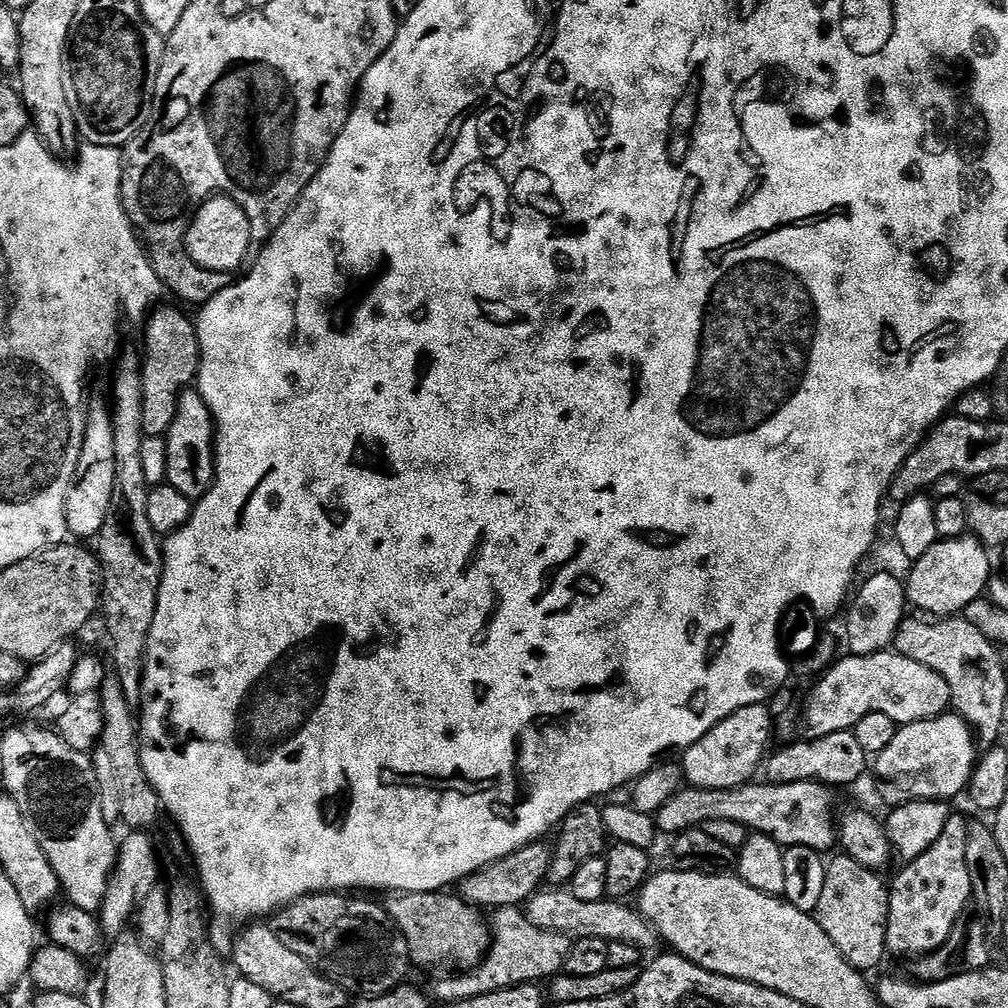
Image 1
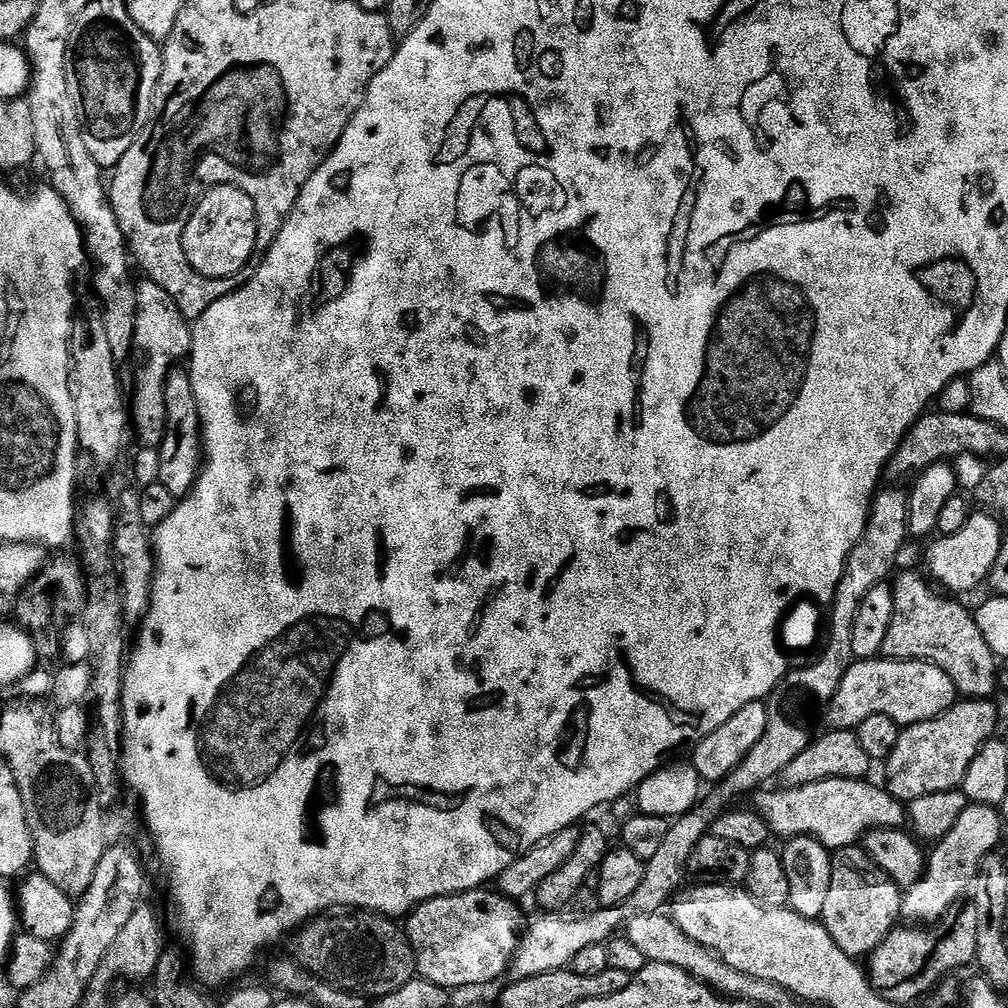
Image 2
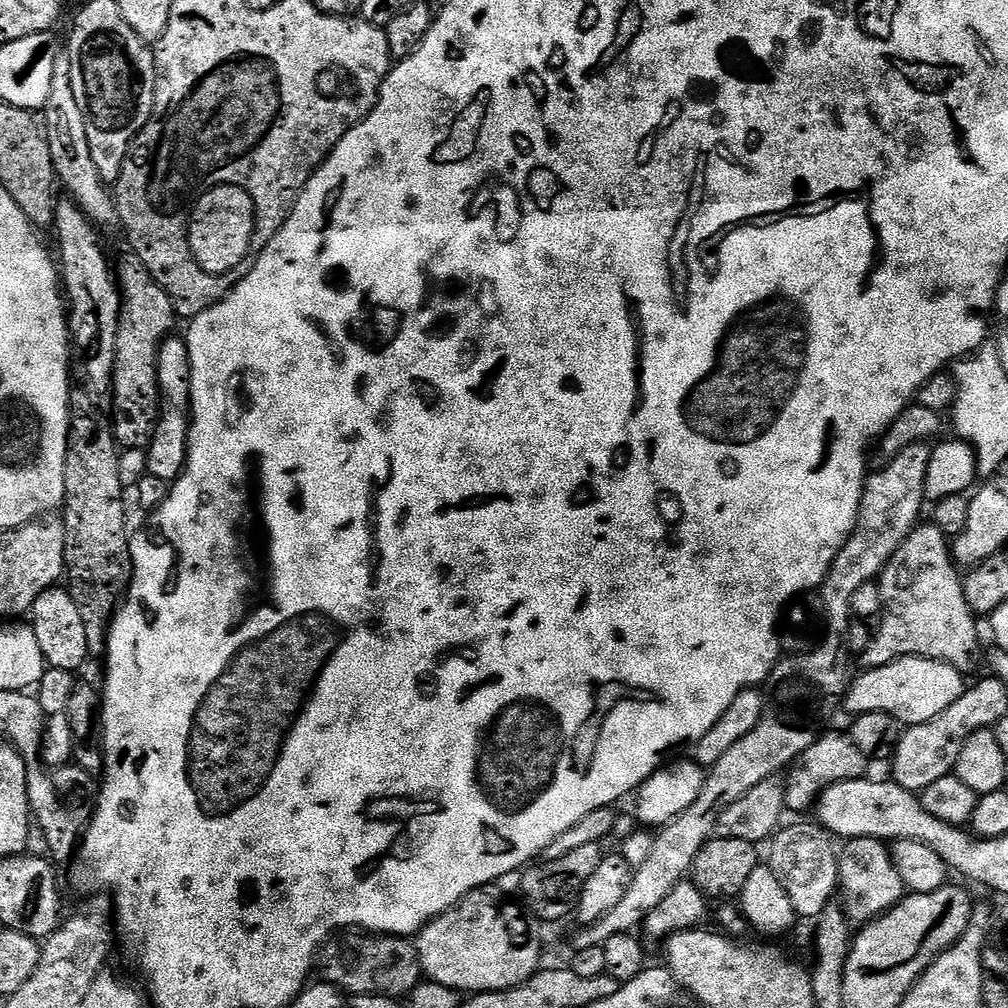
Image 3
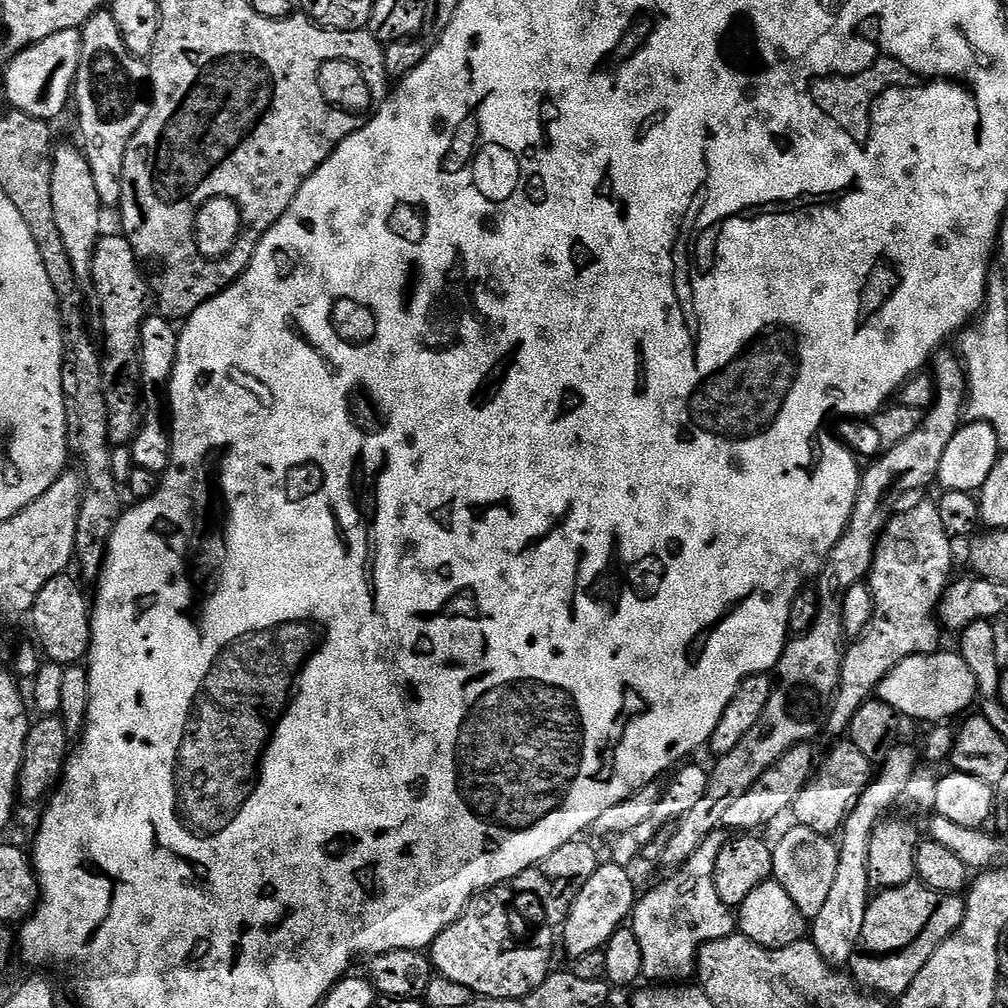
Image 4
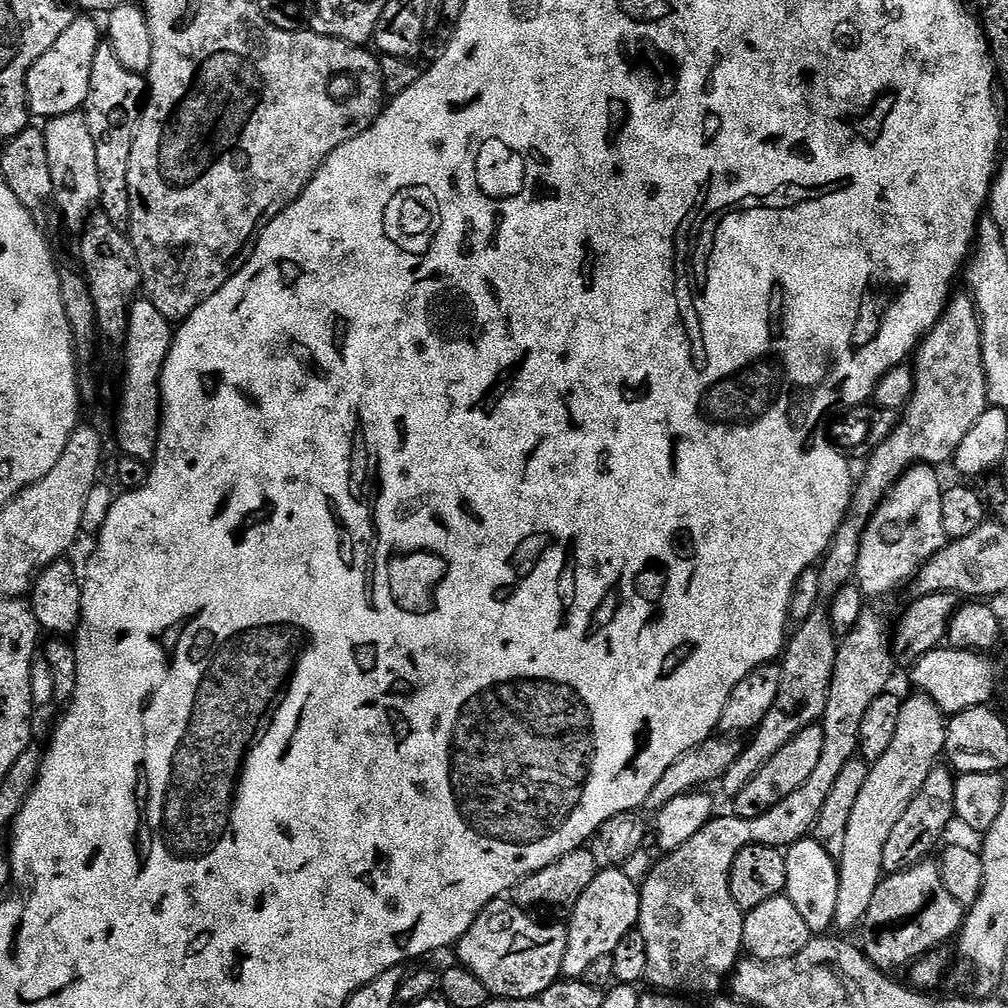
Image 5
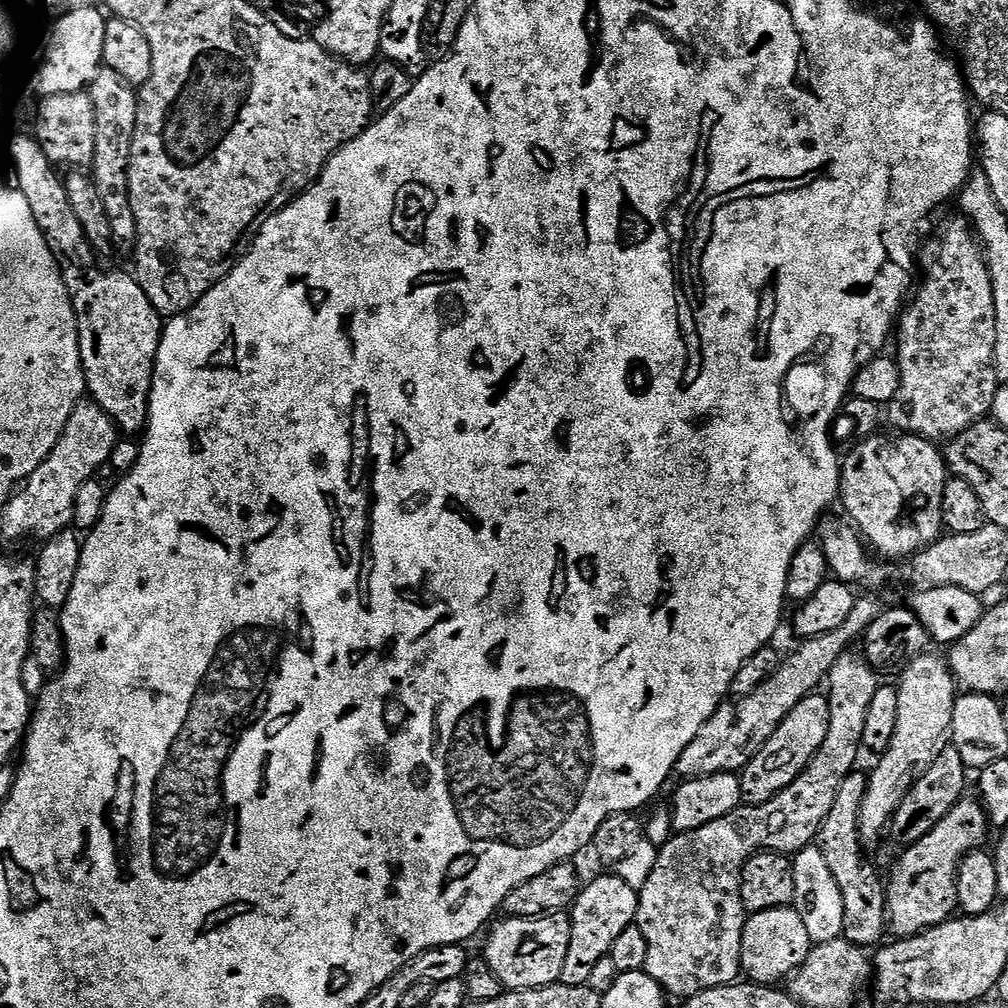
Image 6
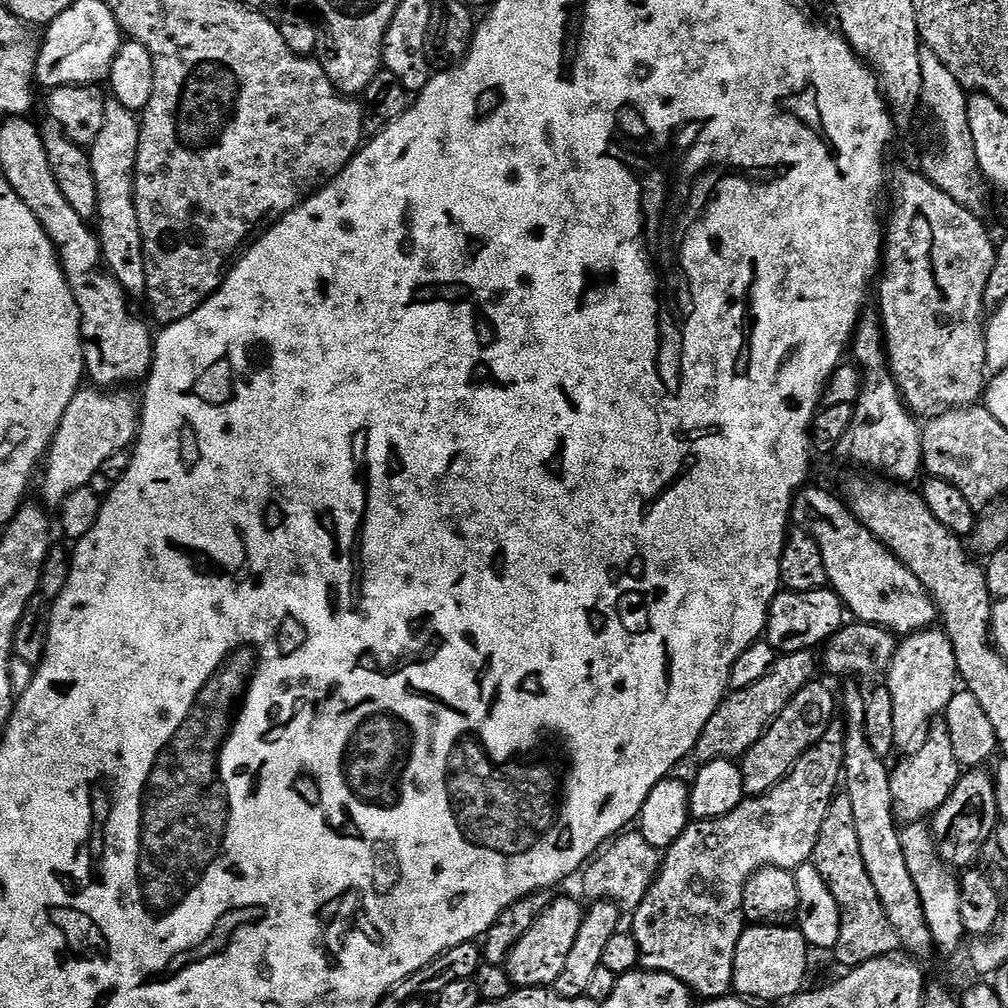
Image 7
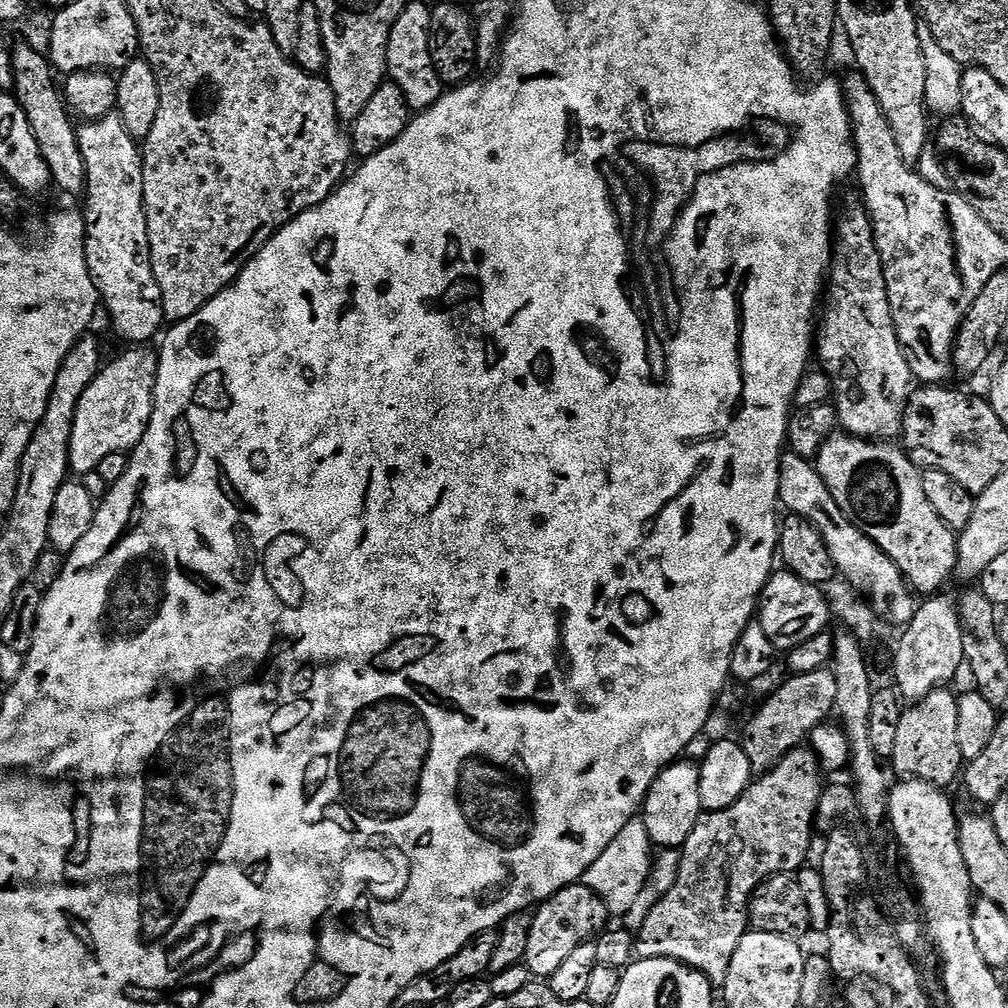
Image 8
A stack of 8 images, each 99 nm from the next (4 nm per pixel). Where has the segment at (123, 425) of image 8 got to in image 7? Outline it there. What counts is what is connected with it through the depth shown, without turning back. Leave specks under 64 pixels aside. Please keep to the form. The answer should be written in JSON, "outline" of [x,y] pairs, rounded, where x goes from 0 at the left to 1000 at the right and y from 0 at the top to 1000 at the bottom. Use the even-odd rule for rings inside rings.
{"outline":[[[83,383],[76,389],[69,403],[65,403],[65,411],[62,411],[62,419],[46,449],[48,465],[44,468],[45,501],[59,502],[69,489],[87,483],[89,474],[93,474],[109,450],[117,450],[117,446],[127,444],[134,438],[137,432],[137,401],[123,389],[126,388]]]}

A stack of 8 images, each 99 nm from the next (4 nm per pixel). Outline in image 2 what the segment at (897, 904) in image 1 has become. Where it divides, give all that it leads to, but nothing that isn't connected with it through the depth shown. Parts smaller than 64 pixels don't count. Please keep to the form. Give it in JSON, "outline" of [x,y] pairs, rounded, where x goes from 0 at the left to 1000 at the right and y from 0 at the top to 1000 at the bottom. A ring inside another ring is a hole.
{"outline":[[[961,797],[958,804],[946,815],[942,827],[928,834],[926,845],[919,849],[917,866],[907,879],[896,882],[897,894],[893,900],[894,910],[901,915],[928,915],[935,912],[947,897],[953,896],[952,889],[963,882],[968,864],[977,850],[987,846],[996,829],[996,813],[992,811],[992,802],[983,802],[977,798]]]}

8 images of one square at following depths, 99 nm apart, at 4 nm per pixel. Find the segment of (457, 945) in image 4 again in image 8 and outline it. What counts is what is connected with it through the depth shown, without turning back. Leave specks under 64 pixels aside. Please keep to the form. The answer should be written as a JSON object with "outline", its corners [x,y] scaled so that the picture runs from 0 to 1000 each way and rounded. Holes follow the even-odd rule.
{"outline":[[[572,875],[554,883],[545,893],[531,902],[526,919],[526,935],[522,935],[520,955],[532,970],[546,970],[573,938],[590,934],[605,917],[605,908],[598,891],[578,875]]]}

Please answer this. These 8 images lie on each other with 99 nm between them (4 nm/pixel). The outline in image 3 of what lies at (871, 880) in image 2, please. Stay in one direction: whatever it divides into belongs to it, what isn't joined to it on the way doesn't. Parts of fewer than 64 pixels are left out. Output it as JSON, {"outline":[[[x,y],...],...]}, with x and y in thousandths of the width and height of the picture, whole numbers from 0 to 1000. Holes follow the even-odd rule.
{"outline":[[[855,831],[848,835],[838,836],[832,842],[831,852],[833,854],[833,876],[832,884],[837,885],[835,900],[841,906],[841,915],[846,919],[856,919],[865,913],[870,913],[873,909],[878,909],[884,901],[899,888],[899,882],[895,871],[891,871],[891,863],[885,854],[885,846],[882,838],[876,833],[867,831]]]}

